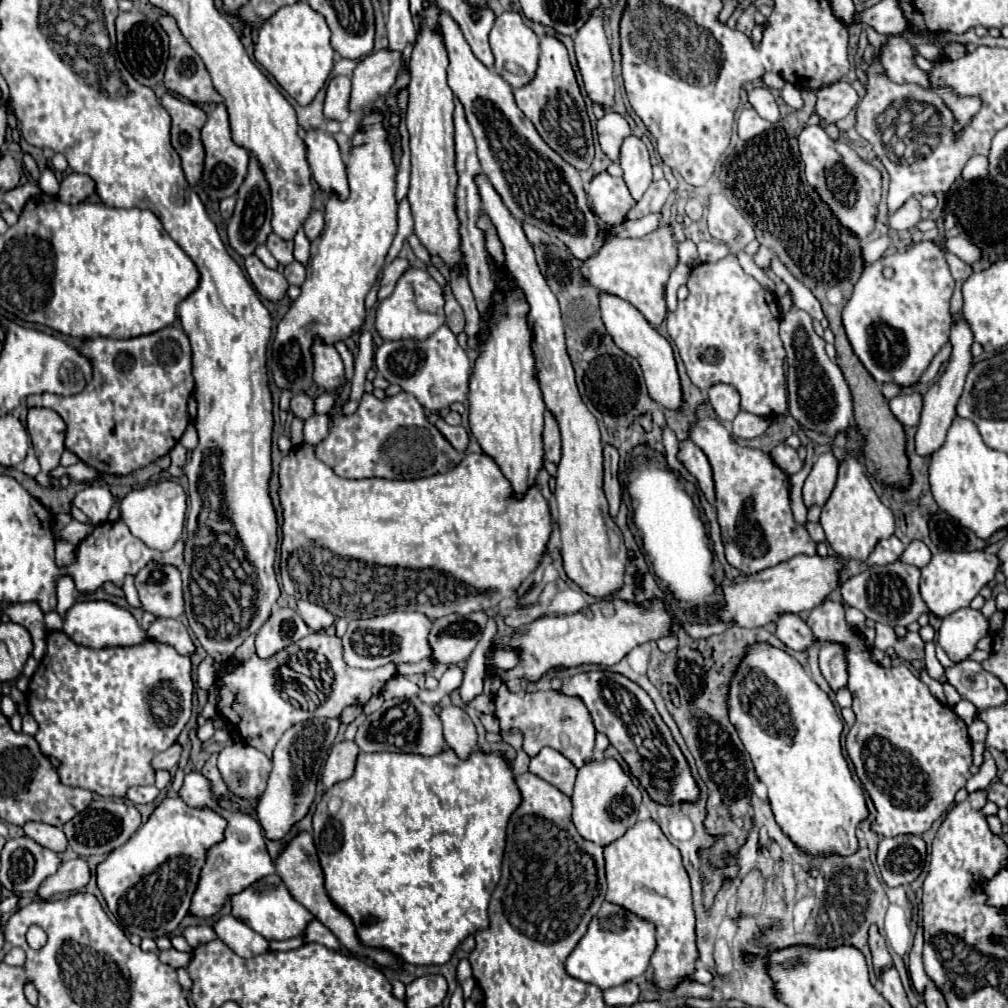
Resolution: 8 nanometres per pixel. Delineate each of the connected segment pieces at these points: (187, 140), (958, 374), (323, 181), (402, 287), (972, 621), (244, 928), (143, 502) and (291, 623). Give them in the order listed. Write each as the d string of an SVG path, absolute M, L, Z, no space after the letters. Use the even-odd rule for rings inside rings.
M165 94L161 98L163 108L171 116L171 144L181 156L181 168L191 186L195 186L203 172L203 144L199 130L207 120L207 114L193 102Z
M961 316L953 322L951 326L951 338L949 338L953 352L949 358L949 364L945 368L945 372L939 376L937 382L933 382L933 386L927 390L927 394L923 396L923 412L921 412L921 424L917 426L917 434L915 434L915 442L917 442L917 452L921 456L929 456L933 454L937 448L941 448L945 434L953 422L953 418L957 416L955 408L957 408L957 400L961 398L963 392L963 384L965 384L965 376L973 364L973 356L971 356L971 346L973 346L973 332L969 328L969 322Z
M321 130L307 132L307 162L311 166L313 180L317 188L329 196L337 196L339 200L345 200L349 196L349 184L345 180L345 164L341 160L341 152L333 136L321 134Z
M409 268L399 278L393 294L379 304L375 320L377 332L387 340L409 340L409 338L425 340L443 324L445 324L445 314L443 314L441 286L433 276L429 276L429 272L419 268Z
M961 608L943 618L943 624L937 632L937 642L953 662L961 662L975 650L975 644L987 636L987 632L989 622L979 610Z
M221 916L213 924L213 930L217 938L241 958L251 958L269 950L269 942L261 934L253 932L245 922L233 916Z
M159 482L155 486L143 488L143 490L133 490L131 494L127 494L121 500L121 520L129 526L131 534L137 536L139 540L143 540L149 548L169 550L169 548L173 548L173 544L177 544L177 540L183 534L183 526L185 526L185 492L177 482Z
M275 606L267 622L261 626L255 638L255 648L261 658L269 658L285 646L305 638L311 628L301 620L299 612L285 606Z

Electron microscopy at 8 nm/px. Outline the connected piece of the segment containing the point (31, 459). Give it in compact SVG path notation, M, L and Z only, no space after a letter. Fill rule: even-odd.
M29 452L29 454L27 454L27 458L25 458L25 460L23 460L23 464L21 464L21 470L23 470L27 476L31 476L31 478L39 474L41 466L33 452Z

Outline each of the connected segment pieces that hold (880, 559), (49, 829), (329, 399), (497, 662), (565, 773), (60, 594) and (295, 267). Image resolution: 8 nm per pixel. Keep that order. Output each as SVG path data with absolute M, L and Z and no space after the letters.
M895 536L885 538L885 540L879 540L877 546L875 546L875 550L863 562L863 566L869 568L869 566L885 566L885 564L891 564L891 562L897 562L901 558L903 550L905 550L905 546Z
M27 822L23 826L23 830L29 838L33 838L41 846L45 846L45 848L57 852L57 854L65 852L67 846L69 846L69 842L65 840L65 832L57 826L49 826L49 824L43 824L43 822Z
M338 388L335 392L324 392L323 396L319 396L319 398L315 400L315 412L317 412L317 414L327 414L327 412L331 410L335 398L337 398L342 390L342 388Z
M493 650L487 654L487 666L497 666L497 668L513 668L517 664L517 654L513 650Z
M543 748L535 758L531 758L529 772L543 778L563 794L573 794L573 784L577 778L577 768L557 750Z
M67 576L62 577L56 587L57 607L56 610L61 616L64 616L67 610L76 602L77 599L86 599L79 594L73 585L67 585Z
M299 262L289 264L283 274L285 274L285 280L287 280L289 284L293 284L293 286L301 286L301 284L305 282L305 266L299 264Z

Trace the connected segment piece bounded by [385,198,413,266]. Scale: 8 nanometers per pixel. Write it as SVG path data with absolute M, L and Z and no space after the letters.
M405 198L405 200L399 204L399 230L397 230L397 234L395 234L395 238L393 238L393 244L391 244L391 248L389 248L387 256L385 256L385 266L391 264L391 262L397 258L397 254L399 254L405 238L407 238L411 232L413 232L413 220L411 220L409 202L407 202L407 198Z

